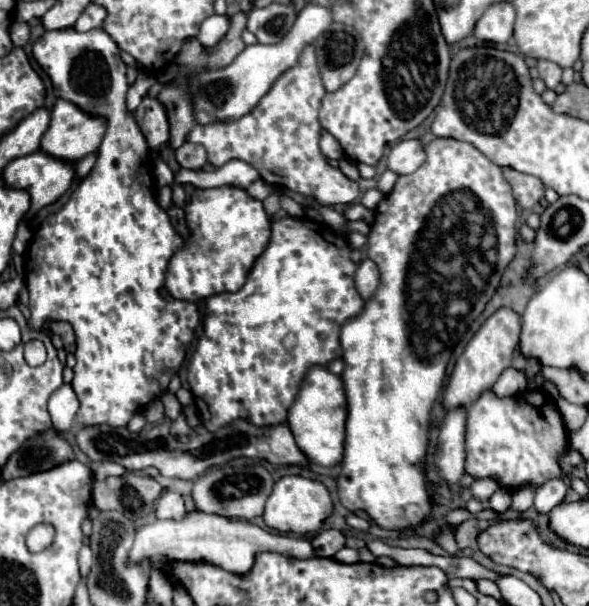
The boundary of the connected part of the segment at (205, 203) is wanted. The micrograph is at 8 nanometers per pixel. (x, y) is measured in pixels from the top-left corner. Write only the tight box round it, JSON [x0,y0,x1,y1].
[166,187,270,301]

